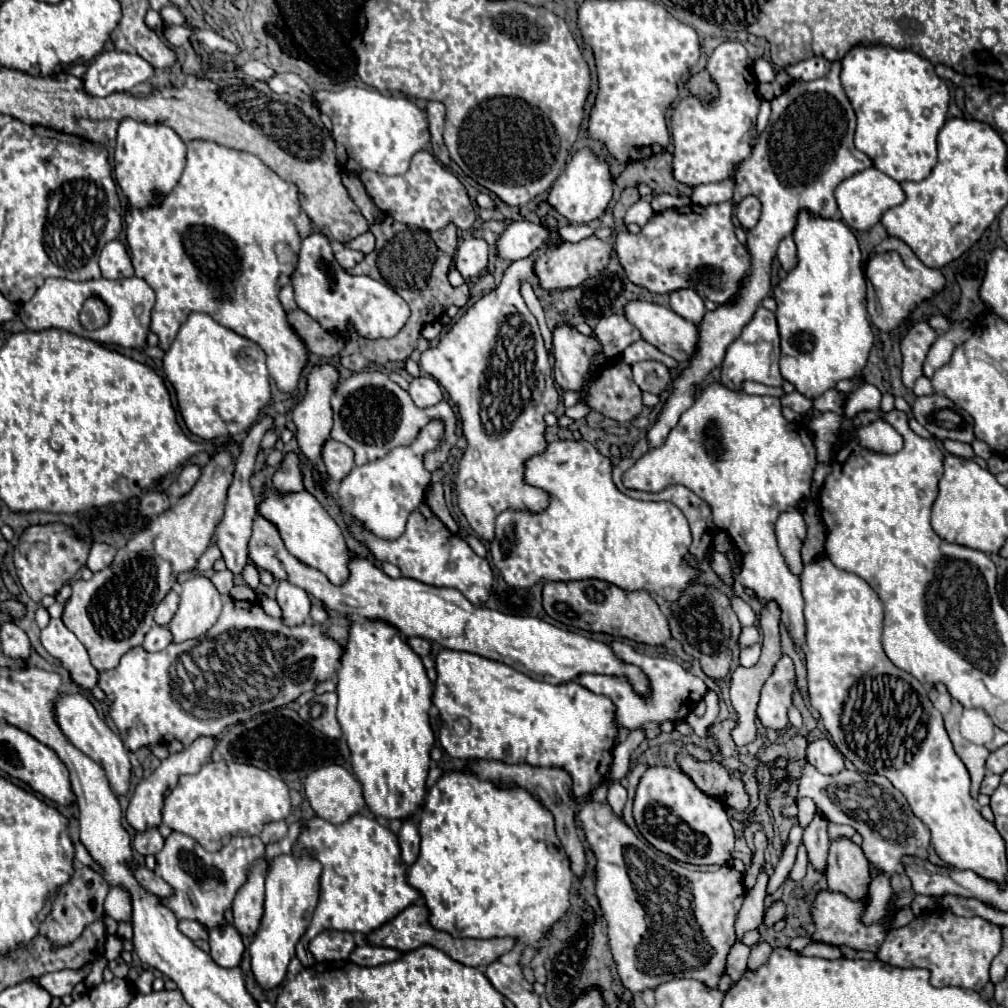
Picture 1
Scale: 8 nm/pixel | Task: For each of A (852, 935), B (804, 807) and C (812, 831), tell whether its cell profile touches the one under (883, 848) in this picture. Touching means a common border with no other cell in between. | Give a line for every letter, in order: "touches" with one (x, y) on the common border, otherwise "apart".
A: touches (870, 924)
B: touches (810, 799)
C: touches (822, 814)

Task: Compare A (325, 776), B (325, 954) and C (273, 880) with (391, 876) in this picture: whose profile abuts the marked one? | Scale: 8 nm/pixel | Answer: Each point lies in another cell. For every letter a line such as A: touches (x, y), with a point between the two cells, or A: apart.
A: touches (333, 823)
B: touches (318, 934)
C: touches (318, 892)

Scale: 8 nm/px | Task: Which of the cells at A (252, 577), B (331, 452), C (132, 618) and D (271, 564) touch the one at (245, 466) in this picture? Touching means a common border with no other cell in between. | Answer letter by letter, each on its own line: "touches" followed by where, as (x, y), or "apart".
A: touches (244, 566)
B: apart
C: touches (225, 502)
D: touches (250, 537)

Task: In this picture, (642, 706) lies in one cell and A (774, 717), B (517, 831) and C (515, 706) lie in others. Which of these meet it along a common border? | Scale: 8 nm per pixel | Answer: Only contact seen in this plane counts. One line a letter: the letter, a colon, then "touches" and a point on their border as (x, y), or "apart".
A: apart
B: apart
C: touches (601, 695)

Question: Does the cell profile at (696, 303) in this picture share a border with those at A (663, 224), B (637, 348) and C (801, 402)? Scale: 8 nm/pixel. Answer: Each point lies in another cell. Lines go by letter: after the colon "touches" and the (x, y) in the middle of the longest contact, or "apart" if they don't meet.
A: touches (691, 290)
B: apart
C: apart

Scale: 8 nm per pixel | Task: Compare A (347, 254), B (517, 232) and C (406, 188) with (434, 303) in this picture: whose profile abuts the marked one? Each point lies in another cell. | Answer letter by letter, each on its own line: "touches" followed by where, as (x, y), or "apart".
A: touches (358, 262)
B: apart
C: touches (420, 228)

